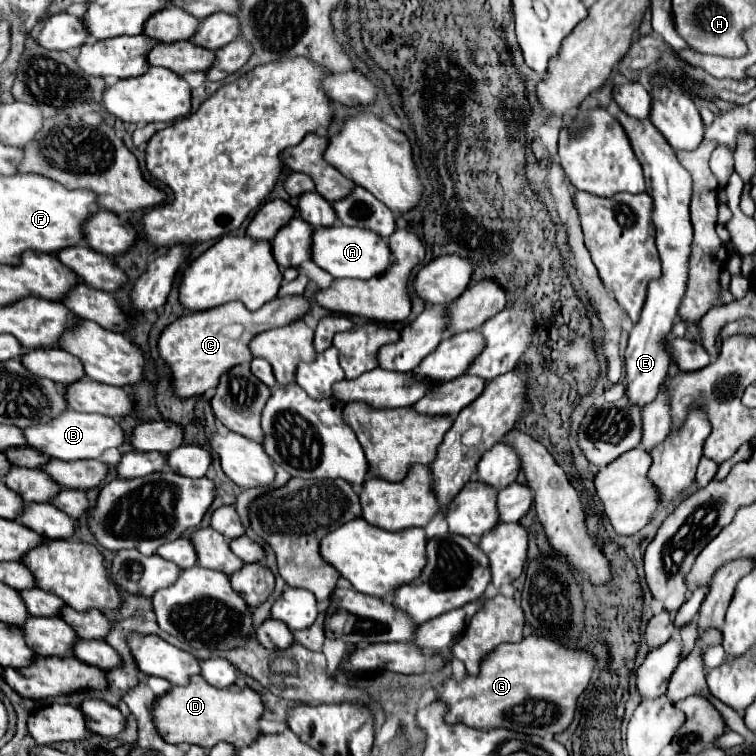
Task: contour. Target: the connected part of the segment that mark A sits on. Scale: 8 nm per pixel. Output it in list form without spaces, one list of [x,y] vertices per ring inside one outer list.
[[[339,223],[331,227],[317,227],[313,231],[311,259],[329,275],[351,279],[371,279],[391,267],[389,247],[379,235],[373,235],[373,231],[361,231],[359,227],[345,227]]]

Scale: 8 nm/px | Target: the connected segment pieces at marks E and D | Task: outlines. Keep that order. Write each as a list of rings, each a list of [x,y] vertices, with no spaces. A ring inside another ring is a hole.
[[[619,111],[615,119],[625,129],[631,141],[631,147],[643,167],[647,193],[653,199],[653,223],[657,229],[657,249],[663,263],[663,275],[661,279],[649,285],[641,319],[631,329],[629,345],[625,351],[625,397],[629,399],[631,405],[645,409],[659,395],[667,369],[671,365],[669,353],[665,351],[665,339],[673,327],[673,319],[677,315],[677,307],[681,303],[681,297],[685,293],[685,283],[687,283],[689,245],[693,239],[693,229],[689,221],[691,175],[677,161],[673,147],[665,141],[665,137],[655,129],[655,125],[649,119],[635,119],[623,111]]]
[[[193,675],[185,687],[171,687],[165,695],[157,697],[151,707],[155,729],[167,743],[187,743],[205,749],[215,747],[219,741],[239,747],[253,743],[259,735],[257,721],[261,713],[263,703],[253,689],[239,687],[235,683],[231,687],[217,689],[209,683],[203,683],[201,675]]]

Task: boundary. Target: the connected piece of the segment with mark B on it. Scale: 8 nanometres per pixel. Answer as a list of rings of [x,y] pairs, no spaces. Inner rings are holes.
[[[63,411],[59,417],[47,421],[47,423],[37,423],[33,427],[23,429],[25,441],[29,447],[55,457],[63,461],[75,461],[75,459],[97,459],[105,449],[109,447],[119,447],[123,443],[123,431],[111,417],[103,415],[93,415],[93,413],[77,413],[77,411]]]

